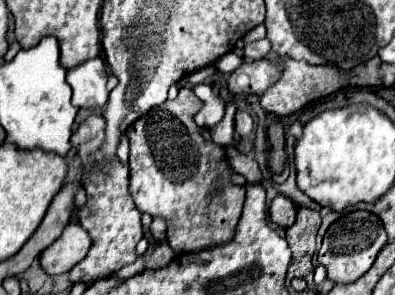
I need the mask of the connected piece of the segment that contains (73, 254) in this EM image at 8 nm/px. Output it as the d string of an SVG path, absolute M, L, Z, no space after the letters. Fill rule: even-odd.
M69 223L63 235L51 243L39 257L41 267L49 275L61 275L71 271L89 251L91 237L79 223Z

